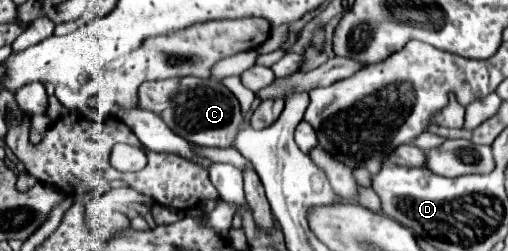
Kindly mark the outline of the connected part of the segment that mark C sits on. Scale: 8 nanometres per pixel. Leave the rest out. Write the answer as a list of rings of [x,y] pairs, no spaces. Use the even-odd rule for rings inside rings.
[[[156,80],[144,82],[138,88],[138,108],[156,112],[172,132],[198,146],[230,146],[242,126],[242,112],[238,100],[218,80]]]

